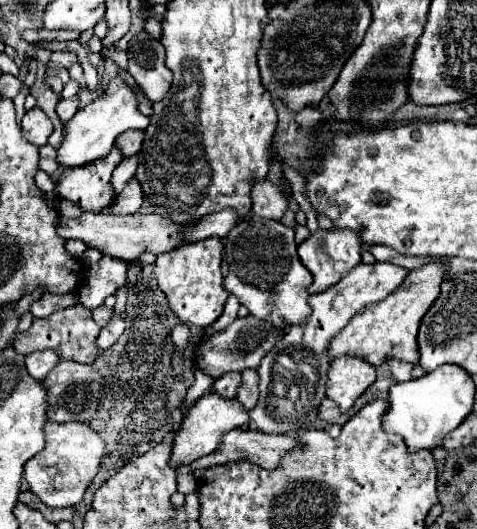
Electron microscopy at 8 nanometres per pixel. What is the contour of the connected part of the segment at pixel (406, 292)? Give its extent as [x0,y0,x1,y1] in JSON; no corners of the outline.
[330,264,444,366]

